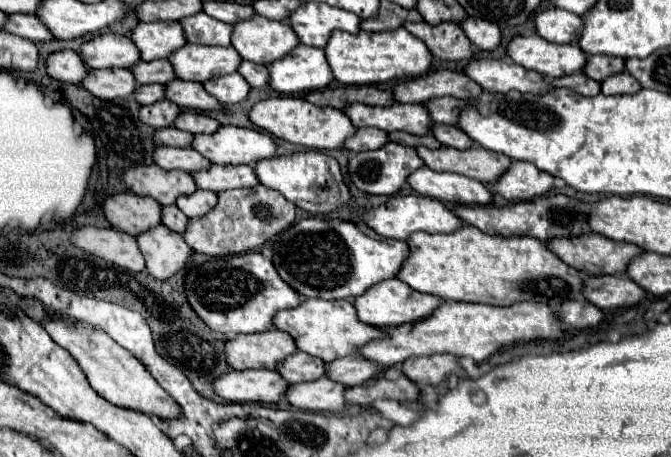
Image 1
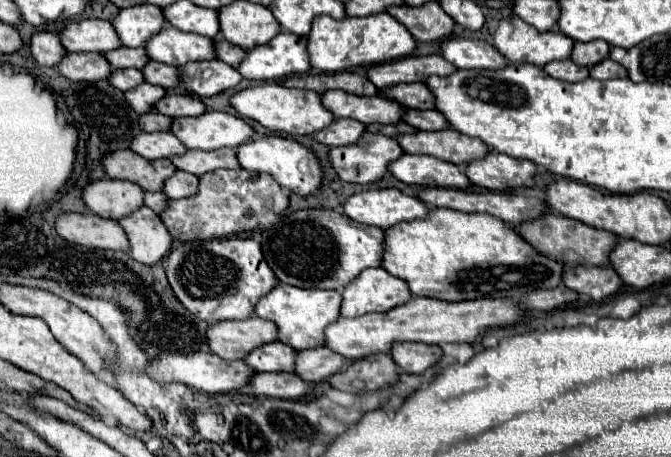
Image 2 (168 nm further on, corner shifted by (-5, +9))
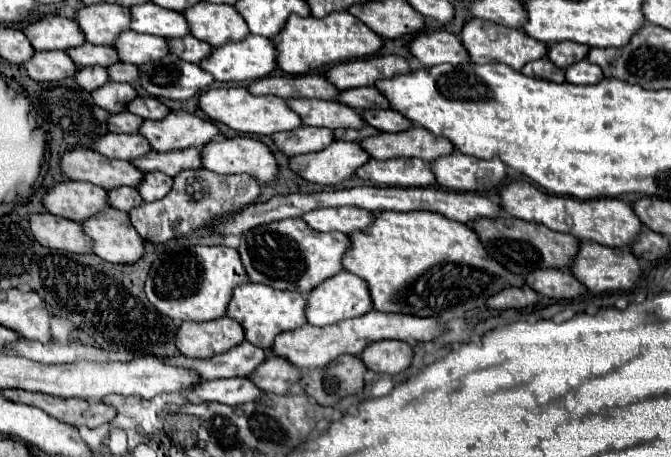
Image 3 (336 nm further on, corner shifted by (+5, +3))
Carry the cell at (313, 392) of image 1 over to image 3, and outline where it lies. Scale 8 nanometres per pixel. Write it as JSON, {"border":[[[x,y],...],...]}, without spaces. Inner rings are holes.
{"border":[[[224,378],[224,380],[208,380],[194,388],[200,400],[222,402],[228,406],[240,406],[246,402],[256,402],[264,396],[260,388],[252,380],[246,378]]]}

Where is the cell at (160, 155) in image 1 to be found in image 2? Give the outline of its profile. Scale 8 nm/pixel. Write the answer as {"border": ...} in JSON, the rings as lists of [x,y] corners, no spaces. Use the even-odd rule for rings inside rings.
{"border":[[[140,132],[132,138],[130,148],[148,160],[170,158],[186,152],[186,146],[172,132]]]}

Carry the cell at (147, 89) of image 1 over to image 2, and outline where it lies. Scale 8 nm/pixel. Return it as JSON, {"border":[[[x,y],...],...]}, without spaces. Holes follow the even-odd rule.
{"border":[[[114,70],[114,74],[110,74],[108,82],[110,82],[114,88],[118,88],[118,90],[124,92],[124,90],[130,90],[130,88],[142,84],[144,78],[142,78],[140,70]]]}

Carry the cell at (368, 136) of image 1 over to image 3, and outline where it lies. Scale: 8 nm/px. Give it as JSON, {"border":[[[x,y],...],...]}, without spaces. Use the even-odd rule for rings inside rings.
{"border":[[[300,126],[296,132],[278,132],[272,138],[284,154],[296,156],[296,154],[318,152],[318,150],[324,150],[326,146],[330,146],[334,142],[334,130]]]}

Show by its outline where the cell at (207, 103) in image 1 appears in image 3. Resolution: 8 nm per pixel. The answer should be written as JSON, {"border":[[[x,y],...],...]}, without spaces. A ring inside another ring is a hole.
{"border":[[[120,62],[120,64],[114,64],[112,68],[108,68],[108,74],[110,74],[110,80],[114,80],[114,82],[136,84],[138,82],[138,76],[140,76],[140,70],[134,64]]]}

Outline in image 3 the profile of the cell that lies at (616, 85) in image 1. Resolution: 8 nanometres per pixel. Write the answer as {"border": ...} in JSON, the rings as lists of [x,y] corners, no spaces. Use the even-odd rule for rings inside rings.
{"border":[[[582,60],[582,62],[566,68],[566,80],[572,84],[598,84],[604,80],[604,74],[596,64]]]}

